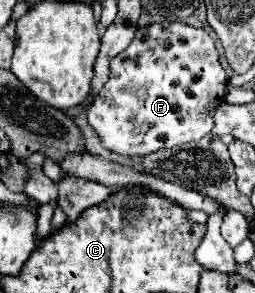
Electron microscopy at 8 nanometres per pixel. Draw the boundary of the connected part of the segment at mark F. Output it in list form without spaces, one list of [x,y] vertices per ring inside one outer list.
[[[154,22],[136,30],[130,46],[110,62],[110,80],[88,108],[88,122],[98,132],[102,144],[124,156],[146,156],[160,148],[172,148],[186,142],[196,142],[206,136],[214,122],[212,114],[226,96],[226,72],[220,66],[220,56],[214,40],[204,28],[194,28],[184,22]]]

